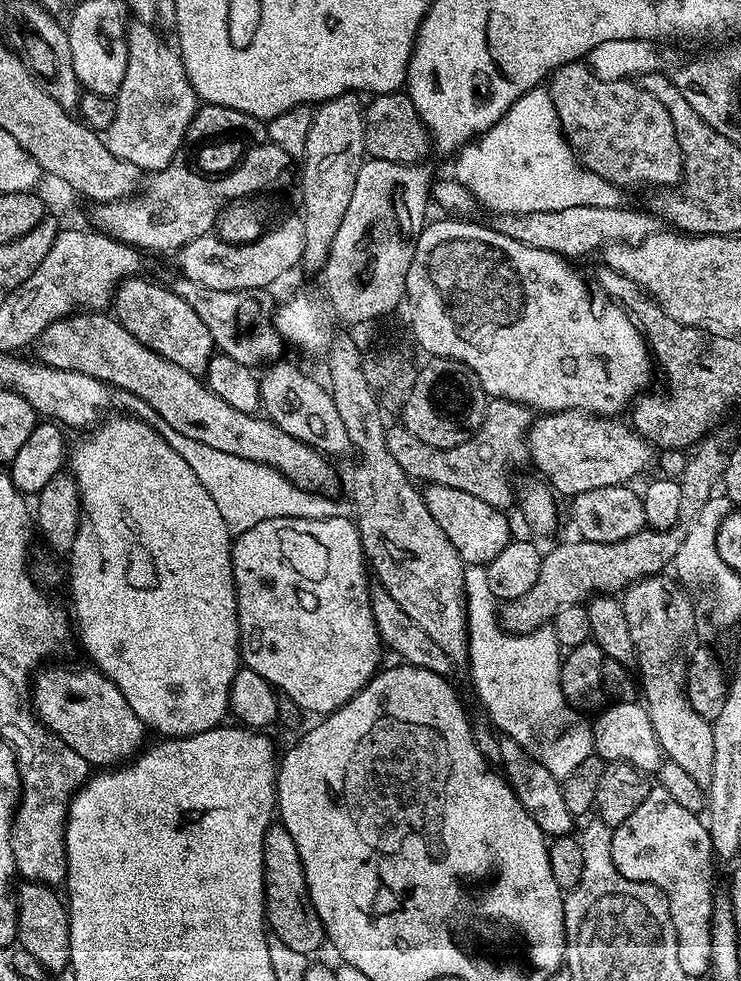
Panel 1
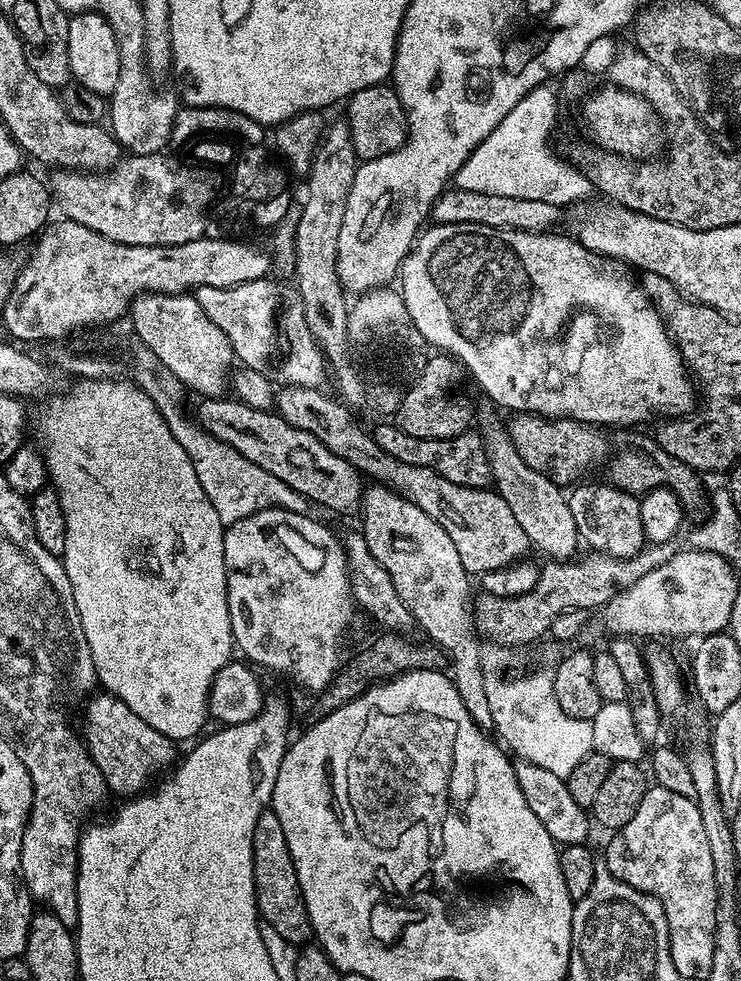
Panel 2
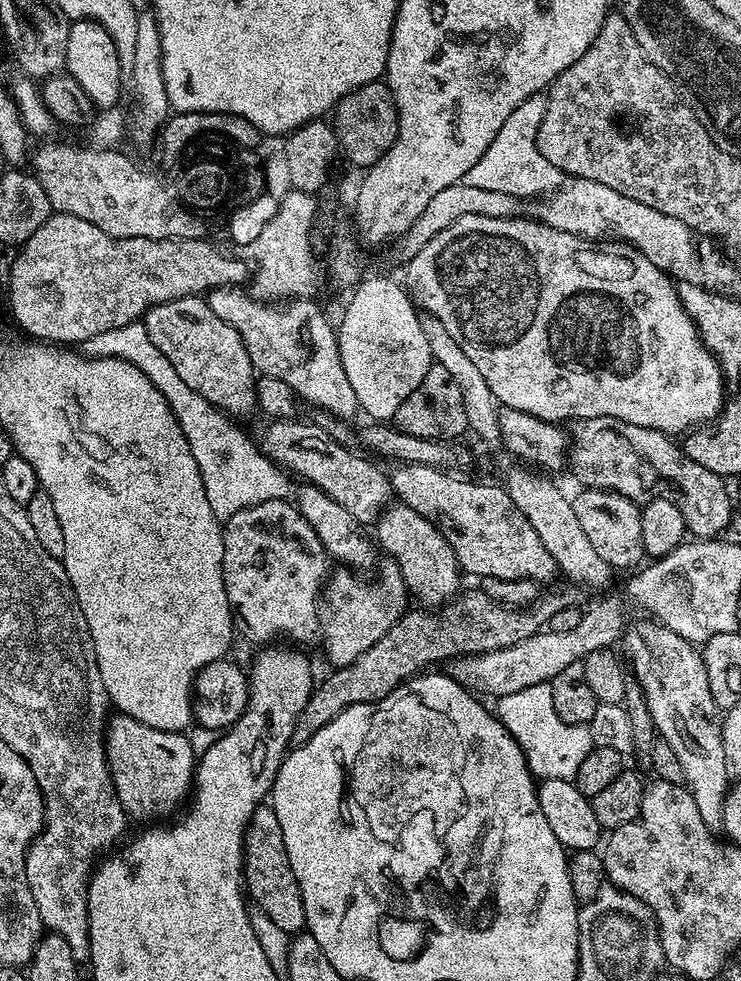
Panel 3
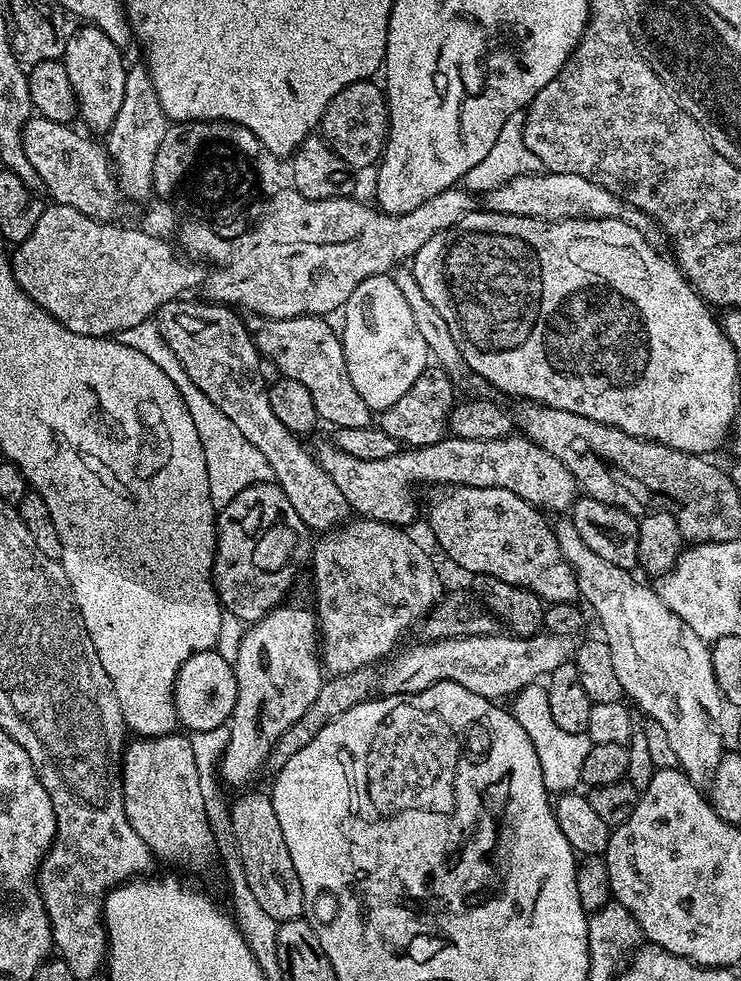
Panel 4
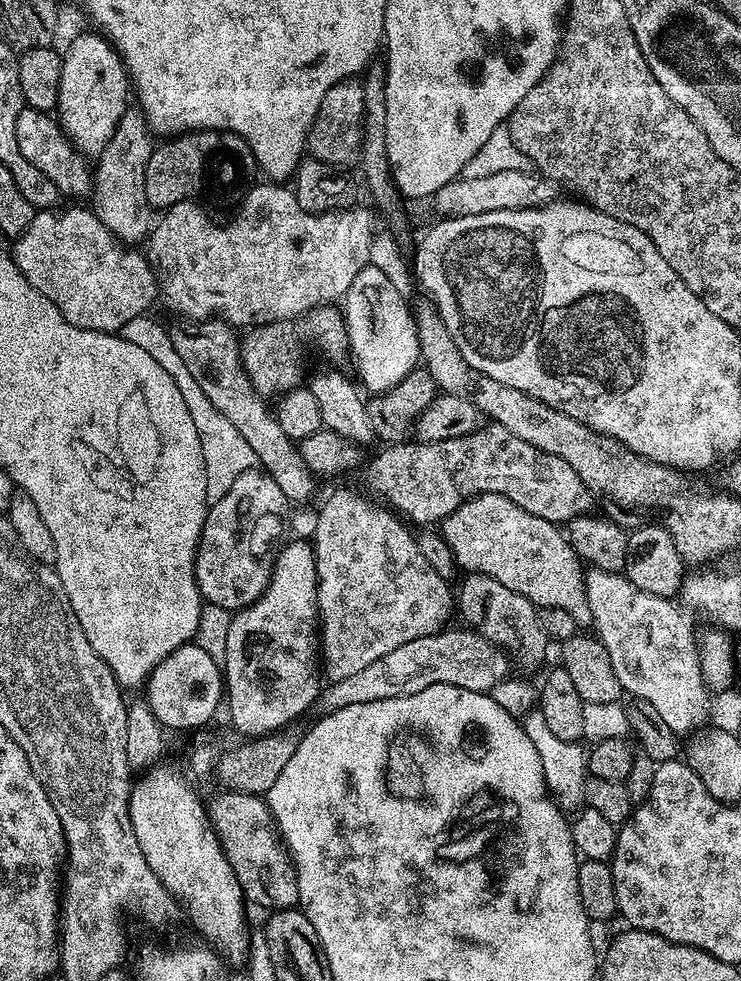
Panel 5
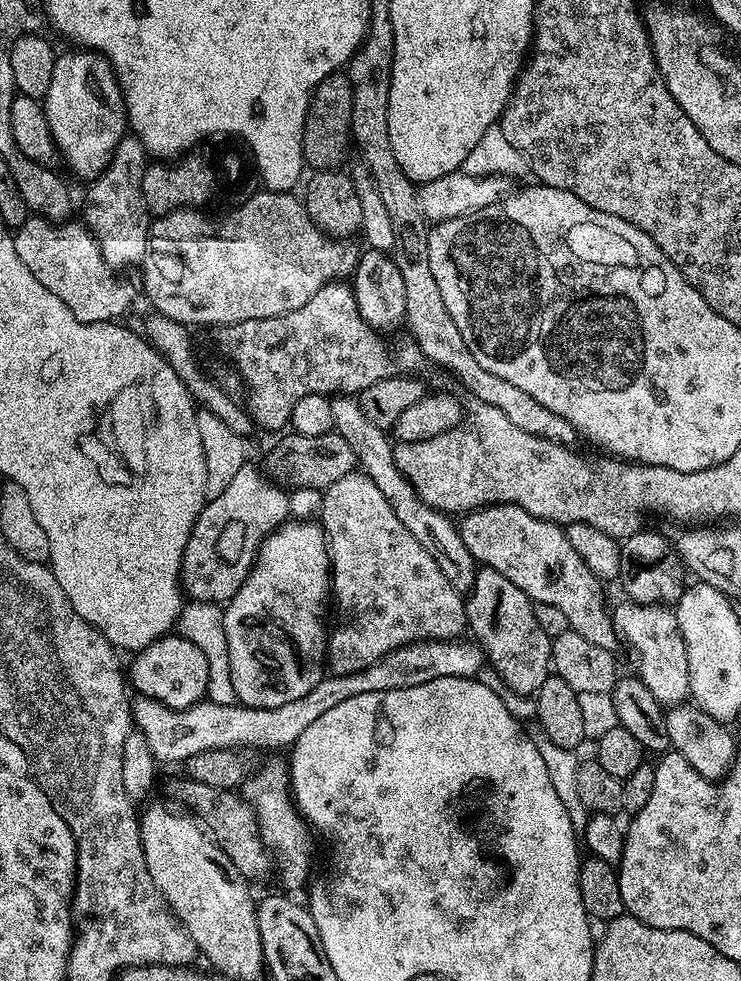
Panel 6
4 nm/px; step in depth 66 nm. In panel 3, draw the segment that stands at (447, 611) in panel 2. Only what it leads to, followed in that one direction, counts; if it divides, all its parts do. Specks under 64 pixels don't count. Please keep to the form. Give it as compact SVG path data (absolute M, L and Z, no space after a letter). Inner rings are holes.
M396 502L380 513L380 519L374 524L375 528L375 543L381 549L384 547L388 551L387 555L395 560L404 585L415 599L417 596L424 603L421 605L443 606L461 591L462 569L456 561L450 542L422 514L418 514L410 506Z

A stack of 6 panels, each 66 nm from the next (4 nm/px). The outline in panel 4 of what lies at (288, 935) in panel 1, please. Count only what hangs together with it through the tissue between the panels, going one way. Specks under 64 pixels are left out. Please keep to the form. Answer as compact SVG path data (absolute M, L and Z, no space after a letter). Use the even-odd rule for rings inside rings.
M267 791L248 792L231 801L230 811L246 882L258 898L259 905L276 921L301 919L304 916L302 882L298 882L298 873L294 870L286 838L282 838L282 826L278 823L271 795Z

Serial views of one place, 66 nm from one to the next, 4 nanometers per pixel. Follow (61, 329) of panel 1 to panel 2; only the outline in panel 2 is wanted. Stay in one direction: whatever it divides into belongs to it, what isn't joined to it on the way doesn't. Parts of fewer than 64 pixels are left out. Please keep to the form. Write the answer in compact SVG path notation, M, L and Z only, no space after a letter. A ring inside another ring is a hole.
M204 398L199 403L194 416L205 432L238 450L244 458L254 462L254 466L262 466L262 470L286 482L290 490L302 494L305 500L313 505L321 504L332 512L352 512L361 507L366 487L362 473L346 462L346 458L338 458L338 454L318 442L314 434L306 434L306 430L298 430L279 415L251 408L235 398Z

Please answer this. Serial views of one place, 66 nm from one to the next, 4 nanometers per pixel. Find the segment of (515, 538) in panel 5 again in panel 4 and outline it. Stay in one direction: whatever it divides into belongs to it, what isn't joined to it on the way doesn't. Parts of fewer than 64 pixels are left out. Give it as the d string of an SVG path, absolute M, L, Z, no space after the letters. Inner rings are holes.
M453 487L449 496L440 496L432 504L432 509L428 512L428 528L432 531L434 539L440 543L440 548L444 552L448 552L448 556L460 568L472 572L473 577L477 576L493 576L502 582L510 582L510 586L518 586L533 592L538 599L543 600L545 605L549 604L570 604L580 596L578 590L578 582L574 578L574 570L570 566L570 562L566 562L566 558L562 556L562 550L558 550L558 542L556 534L551 523L544 521L545 513L539 508L535 508L530 502L526 502L522 498L518 498L518 494L514 494L510 490L502 490L501 488L462 488Z

